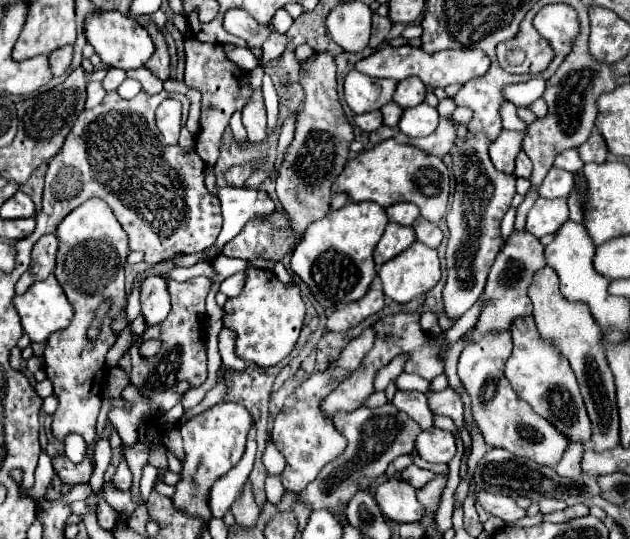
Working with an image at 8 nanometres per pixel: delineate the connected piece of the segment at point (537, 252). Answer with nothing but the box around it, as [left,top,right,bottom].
[439,229,547,393]

